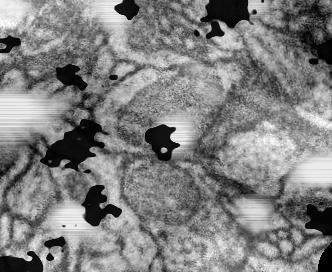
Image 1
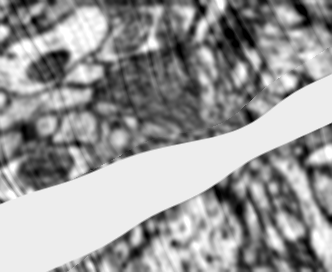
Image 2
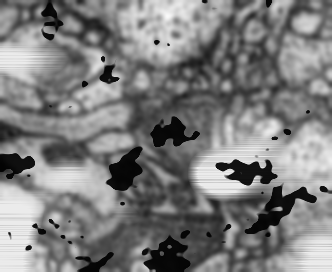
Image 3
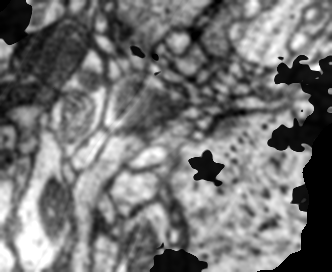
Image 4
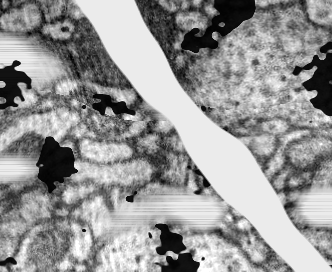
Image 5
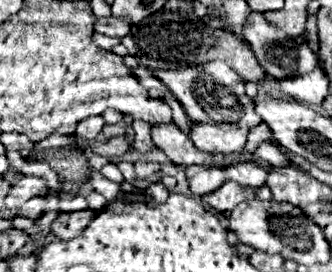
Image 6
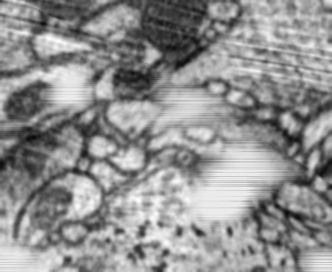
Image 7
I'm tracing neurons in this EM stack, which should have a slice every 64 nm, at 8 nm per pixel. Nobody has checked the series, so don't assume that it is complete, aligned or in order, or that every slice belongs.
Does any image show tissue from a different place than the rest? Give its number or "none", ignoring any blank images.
1

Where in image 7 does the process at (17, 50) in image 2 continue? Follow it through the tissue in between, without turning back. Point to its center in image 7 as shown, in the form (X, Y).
(19, 100)

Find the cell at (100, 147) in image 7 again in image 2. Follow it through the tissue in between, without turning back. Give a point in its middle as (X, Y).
(44, 127)

